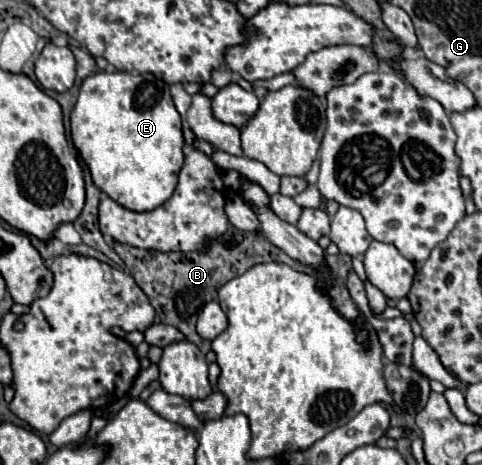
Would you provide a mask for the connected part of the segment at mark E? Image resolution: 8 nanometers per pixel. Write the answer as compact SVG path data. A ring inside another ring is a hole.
M96 72L90 74L80 88L76 106L70 116L70 136L82 160L90 168L94 184L114 202L128 210L146 212L164 204L178 182L178 172L184 162L182 120L170 98L168 84L154 74L130 72Z

